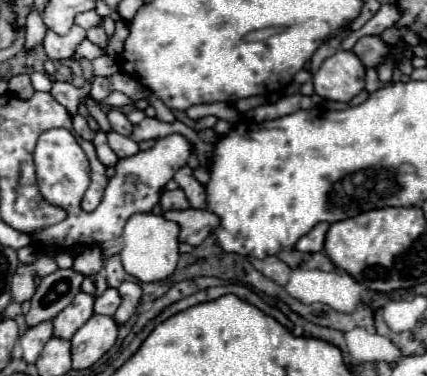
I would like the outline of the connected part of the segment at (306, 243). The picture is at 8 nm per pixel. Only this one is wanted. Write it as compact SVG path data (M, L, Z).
M319 223L313 227L313 231L305 237L301 237L295 245L295 249L299 249L301 253L317 253L317 251L323 251L323 245L325 245L325 233L327 233L329 225L327 223Z

